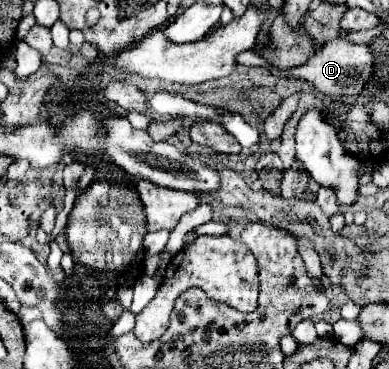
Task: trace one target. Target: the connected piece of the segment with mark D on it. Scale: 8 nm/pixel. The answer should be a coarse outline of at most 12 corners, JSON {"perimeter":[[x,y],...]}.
{"perimeter":[[368,44],[318,46],[298,76],[330,96],[358,94],[372,74]]}

